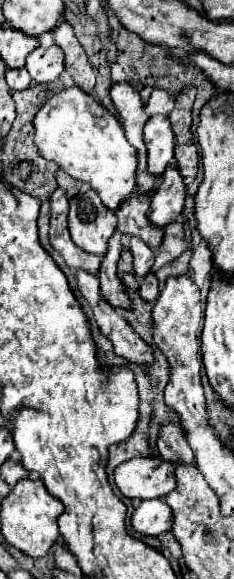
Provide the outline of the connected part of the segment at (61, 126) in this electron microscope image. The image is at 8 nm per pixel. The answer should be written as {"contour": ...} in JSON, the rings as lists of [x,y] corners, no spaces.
{"contour":[[[66,87],[60,93],[54,93],[36,113],[34,117],[34,143],[40,151],[40,155],[48,161],[54,161],[64,169],[70,177],[88,183],[98,195],[102,197],[102,203],[114,211],[118,205],[136,189],[136,149],[126,141],[120,121],[104,109],[104,105],[96,103],[92,93],[82,91],[80,87]]]}

